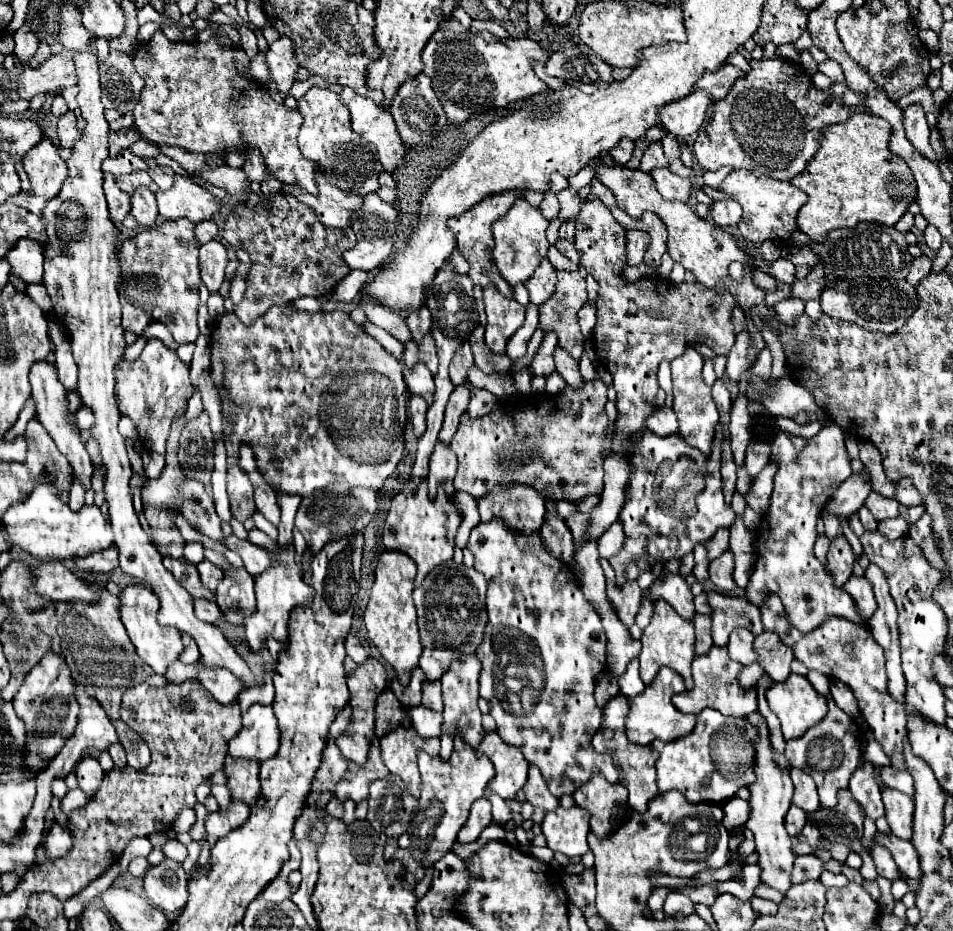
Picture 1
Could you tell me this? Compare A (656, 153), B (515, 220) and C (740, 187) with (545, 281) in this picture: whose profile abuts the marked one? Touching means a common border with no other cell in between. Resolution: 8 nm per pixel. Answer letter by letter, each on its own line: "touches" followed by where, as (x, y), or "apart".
A: apart
B: touches (534, 270)
C: apart

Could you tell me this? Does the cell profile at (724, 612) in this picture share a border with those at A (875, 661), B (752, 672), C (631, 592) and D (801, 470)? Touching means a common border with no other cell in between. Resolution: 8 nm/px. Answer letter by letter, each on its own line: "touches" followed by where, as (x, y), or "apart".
A: touches (760, 617)
B: apart
C: apart
D: touches (751, 601)

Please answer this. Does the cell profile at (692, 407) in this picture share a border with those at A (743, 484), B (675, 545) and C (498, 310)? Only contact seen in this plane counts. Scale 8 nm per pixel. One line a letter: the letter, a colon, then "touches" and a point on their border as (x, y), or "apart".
A: apart
B: touches (693, 446)
C: apart

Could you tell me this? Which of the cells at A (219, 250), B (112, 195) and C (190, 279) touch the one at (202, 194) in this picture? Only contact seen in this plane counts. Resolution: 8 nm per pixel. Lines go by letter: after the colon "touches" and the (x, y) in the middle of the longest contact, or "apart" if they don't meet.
A: apart
B: apart
C: touches (182, 217)

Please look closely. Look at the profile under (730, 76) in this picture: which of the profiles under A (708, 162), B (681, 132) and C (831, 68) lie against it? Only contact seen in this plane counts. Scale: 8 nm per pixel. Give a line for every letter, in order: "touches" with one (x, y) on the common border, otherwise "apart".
A: touches (729, 89)
B: touches (705, 92)
C: apart

